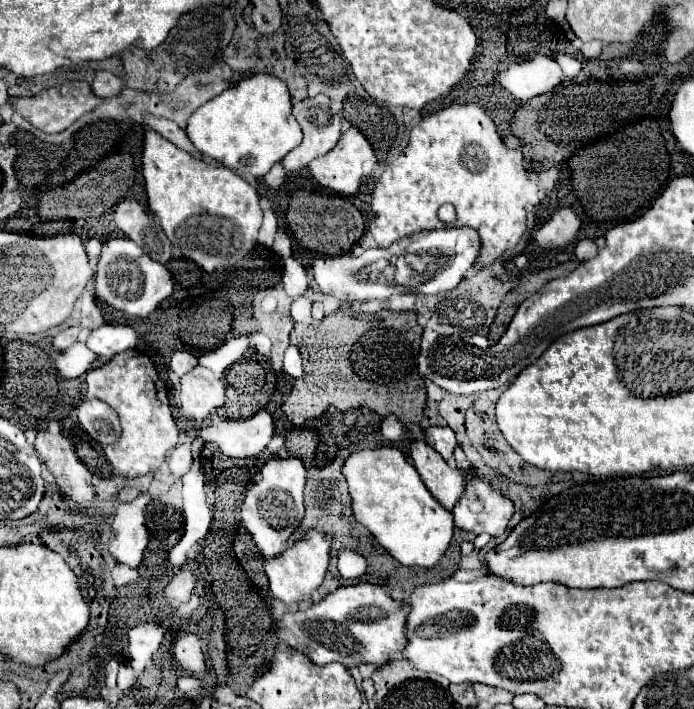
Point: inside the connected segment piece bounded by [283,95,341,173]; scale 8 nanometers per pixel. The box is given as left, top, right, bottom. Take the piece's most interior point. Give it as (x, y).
(320, 125)

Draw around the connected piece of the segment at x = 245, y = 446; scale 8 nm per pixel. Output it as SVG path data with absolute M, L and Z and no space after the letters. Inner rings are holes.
M257 411L245 421L223 421L200 432L206 442L215 443L229 457L257 457L273 439L275 425L267 411Z

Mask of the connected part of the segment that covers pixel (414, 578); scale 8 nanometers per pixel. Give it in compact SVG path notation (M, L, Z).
M363 533L363 557L367 561L367 571L363 577L359 579L353 579L349 583L357 583L357 581L363 581L363 583L377 583L385 589L415 589L415 587L423 587L423 585L431 585L435 581L443 581L443 579L451 579L455 569L459 567L459 561L461 561L461 551L457 549L449 549L447 555L439 561L439 565L435 565L433 569L419 569L419 567L403 567L397 559L393 559L369 533Z

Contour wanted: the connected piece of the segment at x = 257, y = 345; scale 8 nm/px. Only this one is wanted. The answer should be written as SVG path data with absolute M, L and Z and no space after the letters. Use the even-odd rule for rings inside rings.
M253 333L253 339L251 339L251 347L259 351L261 355L269 357L271 355L271 339L263 333Z

